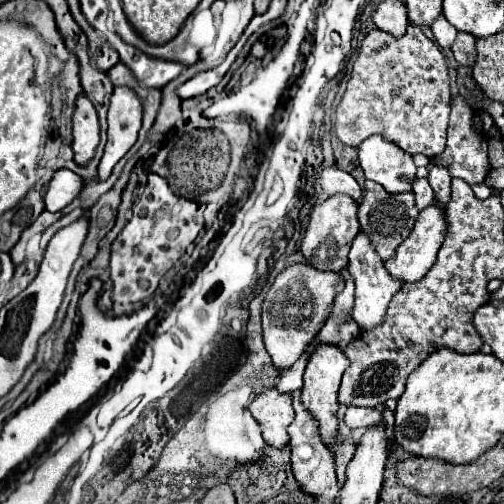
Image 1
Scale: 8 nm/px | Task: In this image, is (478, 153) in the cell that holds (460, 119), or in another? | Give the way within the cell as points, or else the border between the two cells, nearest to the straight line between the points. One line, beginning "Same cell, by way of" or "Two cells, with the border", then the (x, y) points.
Same cell, by way of (471, 146)

